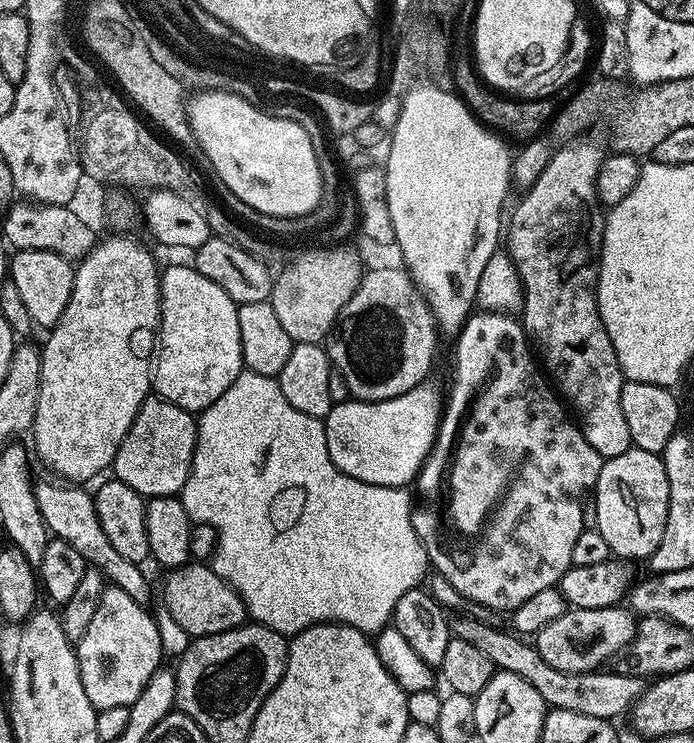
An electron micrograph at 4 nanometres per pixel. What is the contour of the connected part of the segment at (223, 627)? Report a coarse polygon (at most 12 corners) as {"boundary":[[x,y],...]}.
{"boundary":[[207,563],[171,569],[163,607],[189,637],[249,619]]}

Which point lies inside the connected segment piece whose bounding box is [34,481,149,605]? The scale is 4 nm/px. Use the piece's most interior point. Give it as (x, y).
(69, 512)

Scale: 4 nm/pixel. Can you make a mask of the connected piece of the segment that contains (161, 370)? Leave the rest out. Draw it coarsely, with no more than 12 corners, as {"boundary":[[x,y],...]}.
{"boundary":[[194,266],[160,277],[154,392],[193,414],[244,368],[236,303]]}

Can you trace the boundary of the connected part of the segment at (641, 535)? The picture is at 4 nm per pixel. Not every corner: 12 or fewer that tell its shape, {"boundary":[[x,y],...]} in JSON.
{"boundary":[[635,446],[601,463],[596,531],[647,561],[668,517],[667,463]]}

